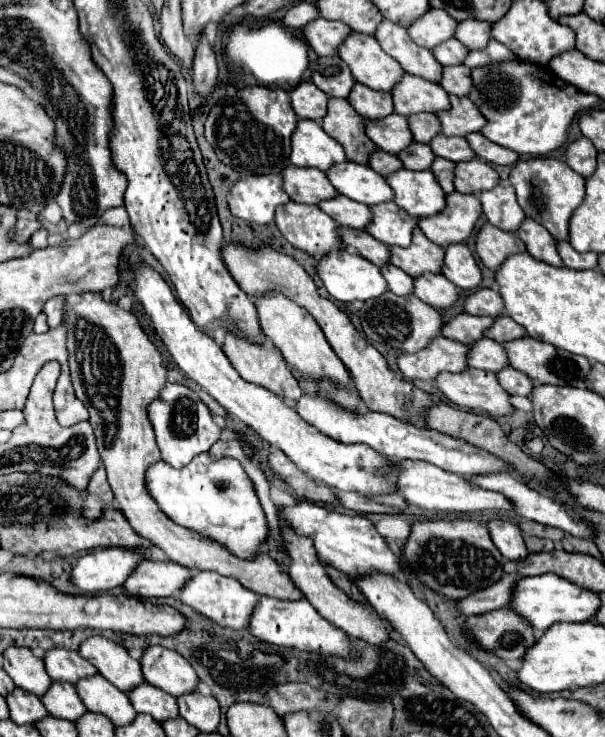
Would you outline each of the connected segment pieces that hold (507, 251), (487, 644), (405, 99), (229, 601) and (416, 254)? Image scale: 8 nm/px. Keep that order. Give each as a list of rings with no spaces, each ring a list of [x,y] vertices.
[[[484,224],[476,234],[476,254],[490,270],[496,270],[506,256],[520,252],[526,252],[524,242],[520,242],[520,238],[516,238],[512,232]]]
[[[508,606],[480,616],[470,616],[468,628],[486,650],[504,660],[522,658],[528,646],[536,642],[532,626]]]
[[[404,74],[402,80],[392,88],[394,110],[402,116],[418,112],[440,112],[448,110],[450,100],[446,90],[440,90],[440,84],[430,80]]]
[[[196,572],[192,582],[188,582],[188,586],[184,586],[184,590],[180,592],[180,600],[222,628],[244,630],[250,624],[250,616],[260,596],[252,590],[244,590],[244,586],[240,586],[240,582],[236,582],[234,578],[226,578],[212,572]]]
[[[414,228],[410,246],[406,246],[406,248],[402,248],[402,246],[388,246],[388,250],[390,250],[390,264],[398,266],[400,270],[404,270],[406,274],[410,274],[414,278],[416,278],[416,274],[422,274],[422,272],[436,272],[438,274],[440,272],[440,262],[444,262],[444,250],[440,246],[436,246],[434,242],[430,242],[422,234],[420,228]]]

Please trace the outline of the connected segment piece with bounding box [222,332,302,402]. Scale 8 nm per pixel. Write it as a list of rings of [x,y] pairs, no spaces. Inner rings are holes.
[[[226,332],[226,342],[224,342],[224,354],[230,360],[230,364],[236,368],[236,372],[254,384],[260,384],[264,388],[268,388],[270,392],[274,392],[276,396],[288,400],[288,402],[296,402],[302,396],[302,390],[296,382],[296,378],[292,378],[292,372],[288,370],[288,364],[284,362],[280,350],[276,350],[276,346],[256,346],[250,342],[244,342],[242,338],[236,338],[236,334],[228,334]]]

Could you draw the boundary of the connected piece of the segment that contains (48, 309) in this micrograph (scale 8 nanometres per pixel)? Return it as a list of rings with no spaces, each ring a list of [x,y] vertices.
[[[56,296],[52,300],[46,302],[44,306],[44,314],[46,314],[46,322],[50,328],[58,328],[60,322],[62,322],[62,306],[64,306],[64,298],[62,296]]]

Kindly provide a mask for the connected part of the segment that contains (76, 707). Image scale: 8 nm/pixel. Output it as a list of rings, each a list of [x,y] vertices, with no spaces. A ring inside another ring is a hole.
[[[52,682],[46,694],[40,698],[48,714],[64,720],[76,720],[86,712],[86,706],[74,694],[74,686],[68,682]]]

